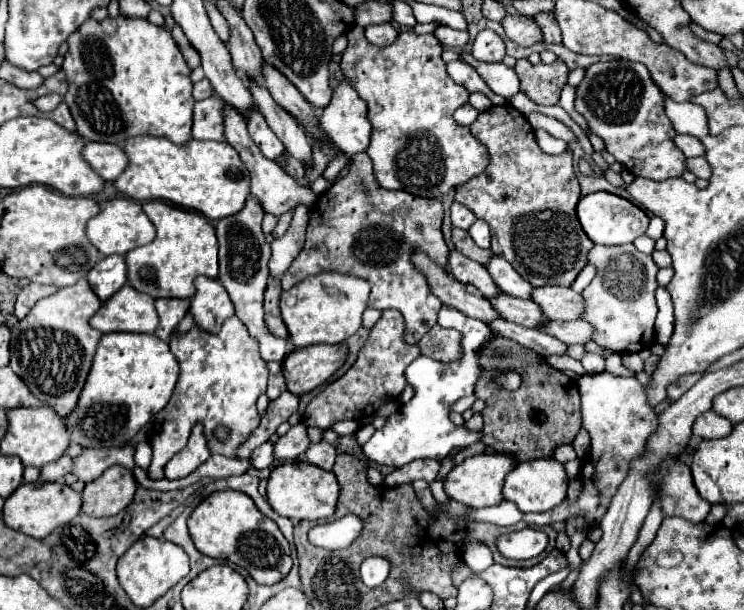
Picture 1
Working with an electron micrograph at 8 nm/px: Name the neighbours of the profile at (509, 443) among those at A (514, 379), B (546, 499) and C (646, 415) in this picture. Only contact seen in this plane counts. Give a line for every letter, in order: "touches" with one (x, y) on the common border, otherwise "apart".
A: touches (502, 386)
B: touches (535, 458)
C: touches (579, 404)

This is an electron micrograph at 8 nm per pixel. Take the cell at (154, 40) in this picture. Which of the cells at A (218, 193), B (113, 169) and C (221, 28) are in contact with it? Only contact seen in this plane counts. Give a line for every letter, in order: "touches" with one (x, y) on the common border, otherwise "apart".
A: touches (156, 136)
B: touches (103, 142)
C: apart

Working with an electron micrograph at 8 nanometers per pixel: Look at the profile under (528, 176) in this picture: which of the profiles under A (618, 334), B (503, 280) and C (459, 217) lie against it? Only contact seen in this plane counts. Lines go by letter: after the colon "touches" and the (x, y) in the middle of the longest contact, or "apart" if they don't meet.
A: touches (586, 254)
B: touches (512, 267)
C: touches (467, 207)

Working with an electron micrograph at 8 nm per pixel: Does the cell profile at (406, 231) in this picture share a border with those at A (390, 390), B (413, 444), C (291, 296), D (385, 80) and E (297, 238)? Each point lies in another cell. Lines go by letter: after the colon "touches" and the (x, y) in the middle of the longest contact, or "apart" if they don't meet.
A: touches (404, 322)
B: touches (437, 313)
C: touches (339, 271)
D: touches (394, 189)
E: touches (302, 245)

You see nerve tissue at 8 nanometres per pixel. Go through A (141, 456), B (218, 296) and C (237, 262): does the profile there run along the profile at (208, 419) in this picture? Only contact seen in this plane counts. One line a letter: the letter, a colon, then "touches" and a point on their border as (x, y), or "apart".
A: touches (151, 454)
B: touches (215, 332)
C: touches (251, 335)

